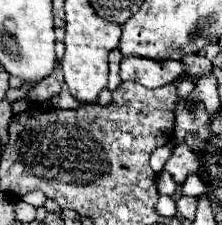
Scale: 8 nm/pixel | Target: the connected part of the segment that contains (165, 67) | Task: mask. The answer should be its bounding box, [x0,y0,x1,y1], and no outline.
[121,57,183,89]

